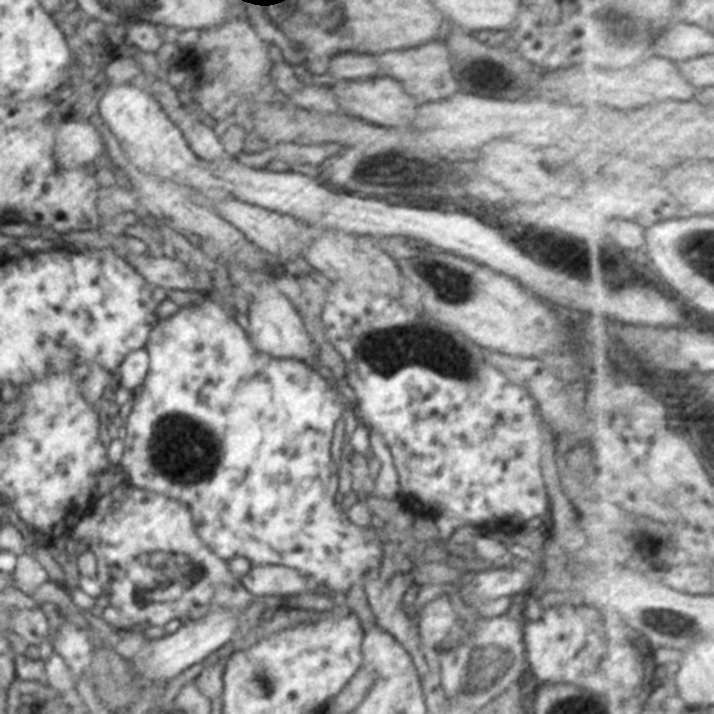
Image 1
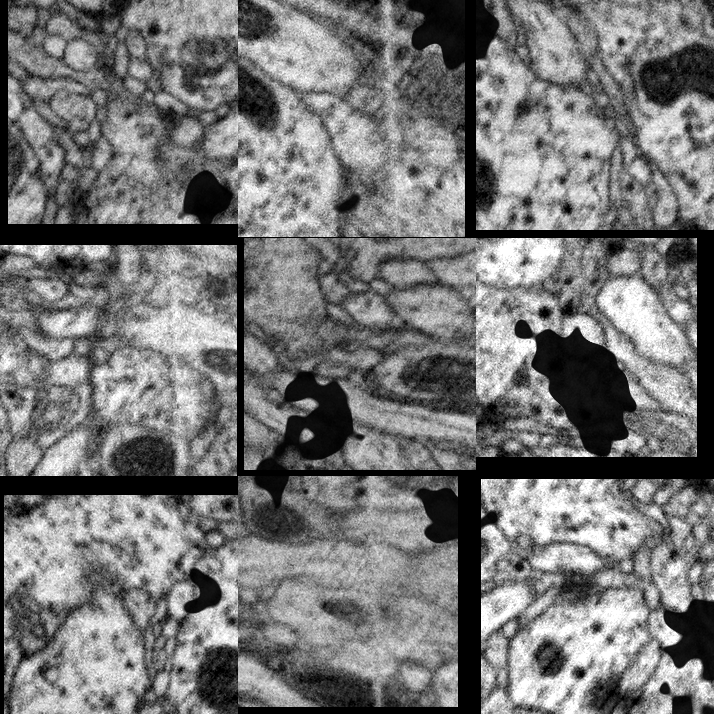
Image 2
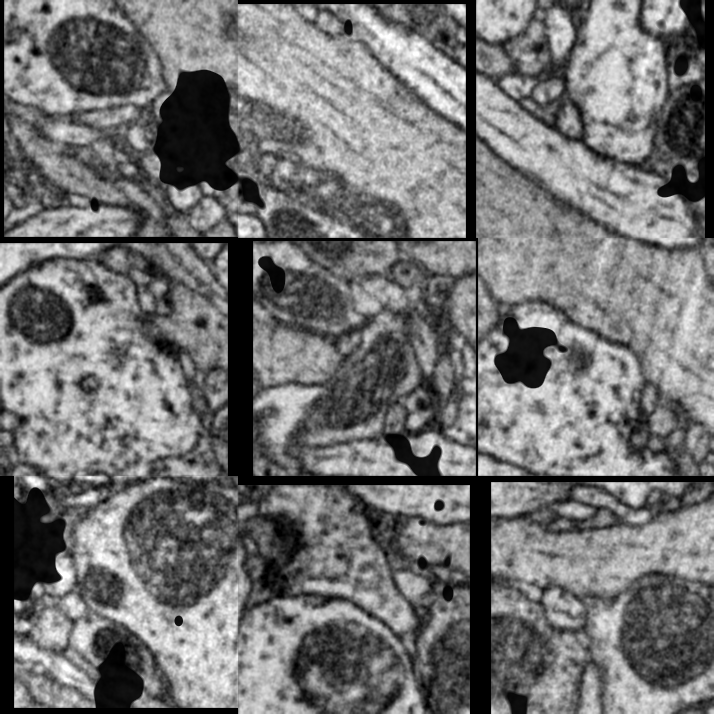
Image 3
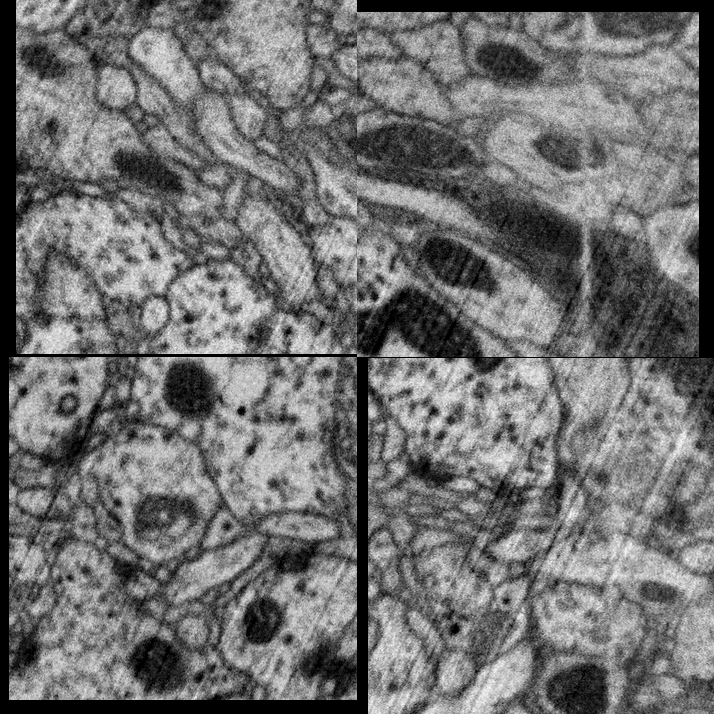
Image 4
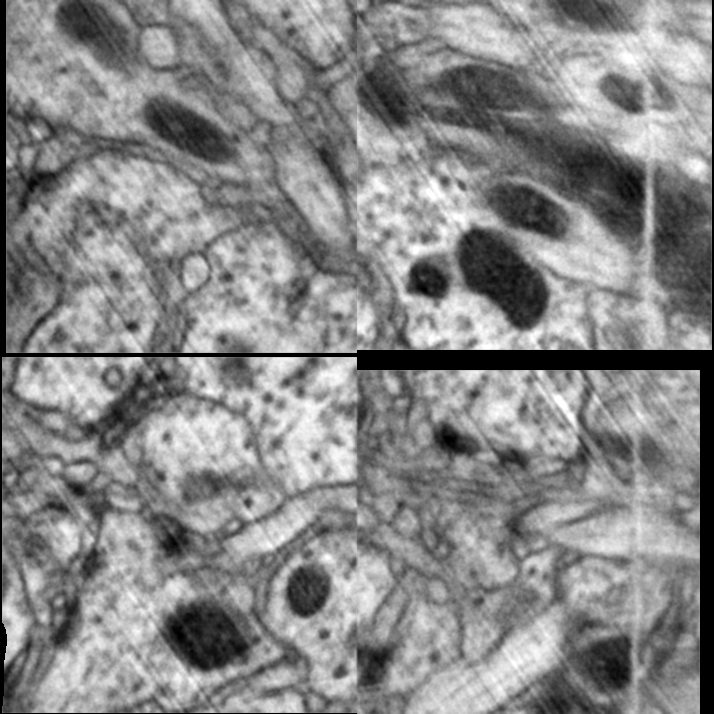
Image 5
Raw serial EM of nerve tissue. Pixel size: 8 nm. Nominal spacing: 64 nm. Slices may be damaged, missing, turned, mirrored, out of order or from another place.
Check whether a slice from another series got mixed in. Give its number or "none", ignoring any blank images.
3

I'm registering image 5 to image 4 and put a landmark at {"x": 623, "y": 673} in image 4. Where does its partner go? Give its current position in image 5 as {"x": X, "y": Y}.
{"x": 648, "y": 646}

